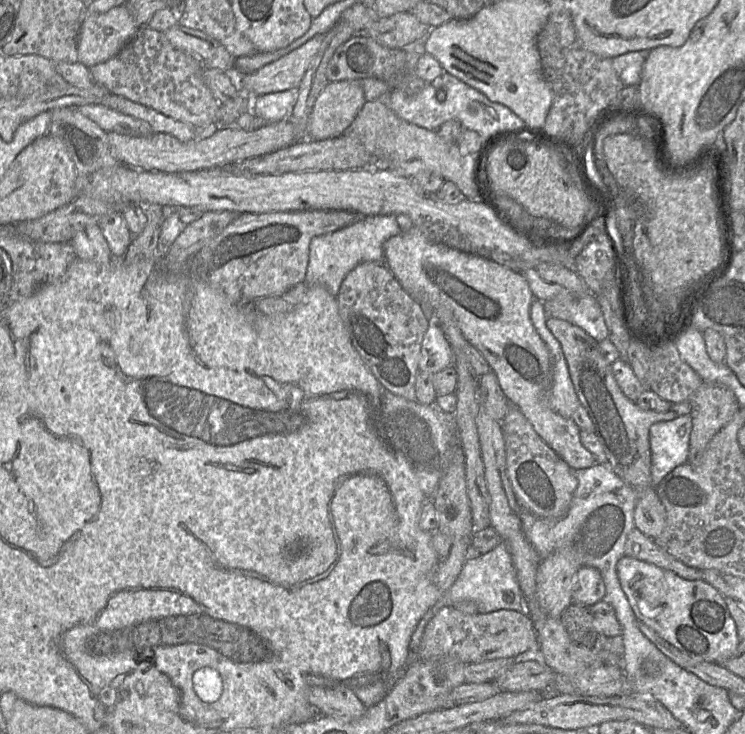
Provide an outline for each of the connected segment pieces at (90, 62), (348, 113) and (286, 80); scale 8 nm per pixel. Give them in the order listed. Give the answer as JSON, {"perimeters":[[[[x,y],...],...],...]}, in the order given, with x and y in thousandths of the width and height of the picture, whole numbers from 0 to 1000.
{"perimeters":[[[[169,5],[141,18],[118,18],[105,50],[105,83],[121,93],[160,72],[188,35]]],[[[483,108],[442,112],[420,144],[413,188],[438,191],[458,185],[491,139]]],[[[428,46],[370,83],[325,106],[325,124],[338,132],[401,117],[424,78],[436,46]]]]}

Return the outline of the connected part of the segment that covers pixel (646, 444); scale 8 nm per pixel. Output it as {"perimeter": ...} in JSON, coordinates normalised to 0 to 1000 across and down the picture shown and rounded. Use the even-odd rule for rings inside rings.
{"perimeter":[[[742,432],[734,433],[733,443],[753,470],[773,537],[797,578],[797,590],[811,609],[813,631],[856,672],[851,695],[852,718],[867,730],[881,734],[893,719],[894,696],[882,674],[881,663],[874,659],[872,582],[882,575],[903,572],[910,565],[902,559],[862,559],[842,542],[827,520],[820,495],[804,474],[804,465],[785,450]]]}

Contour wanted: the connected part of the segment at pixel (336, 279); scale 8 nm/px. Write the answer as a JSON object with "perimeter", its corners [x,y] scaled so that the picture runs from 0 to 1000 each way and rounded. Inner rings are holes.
{"perimeter":[[[544,292],[499,293],[452,315],[423,322],[415,334],[415,360],[409,386],[413,390],[432,388],[444,402],[452,403],[468,371],[487,357],[517,358],[515,330],[538,316],[550,313],[554,308],[550,296]]]}

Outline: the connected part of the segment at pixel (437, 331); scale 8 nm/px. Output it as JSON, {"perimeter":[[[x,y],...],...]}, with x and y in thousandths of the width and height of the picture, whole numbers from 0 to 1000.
{"perimeter":[[[576,443],[569,455],[562,507],[585,508],[611,495],[611,481],[592,444]]]}

